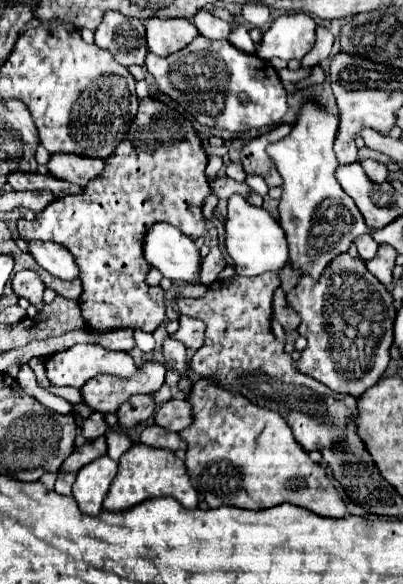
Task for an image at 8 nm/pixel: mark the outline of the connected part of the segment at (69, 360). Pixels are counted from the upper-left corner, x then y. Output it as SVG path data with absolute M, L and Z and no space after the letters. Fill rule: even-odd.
M76 344L64 352L52 354L46 360L46 376L54 386L74 386L74 388L82 388L86 380L94 378L96 374L114 374L114 376L122 376L128 378L138 370L138 366L134 364L132 356L128 356L126 352L114 352L114 350L104 350L102 346L94 346L94 344Z

